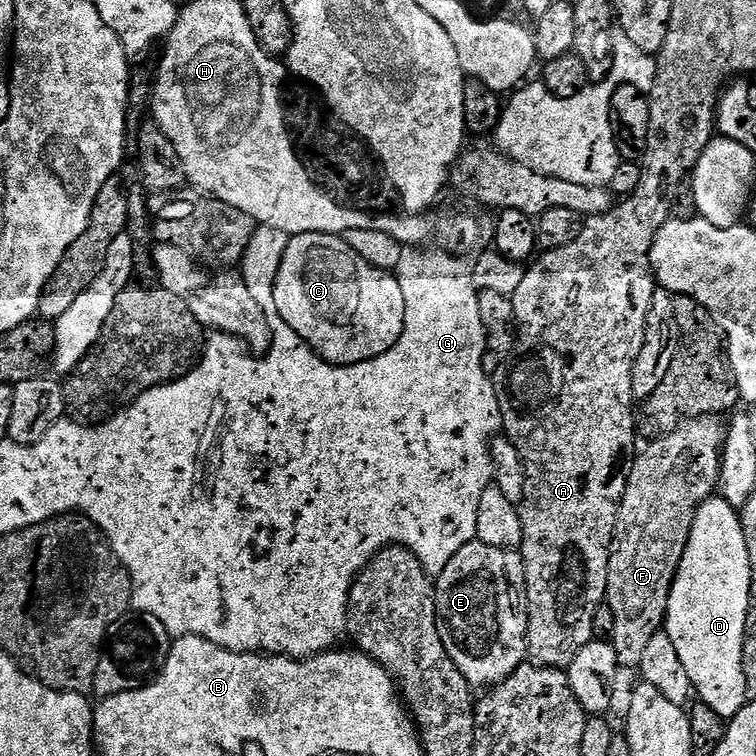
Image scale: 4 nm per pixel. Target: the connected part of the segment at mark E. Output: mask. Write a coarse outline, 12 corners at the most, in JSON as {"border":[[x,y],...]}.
{"border":[[462,546],[436,625],[473,689],[528,656],[519,551]]}

